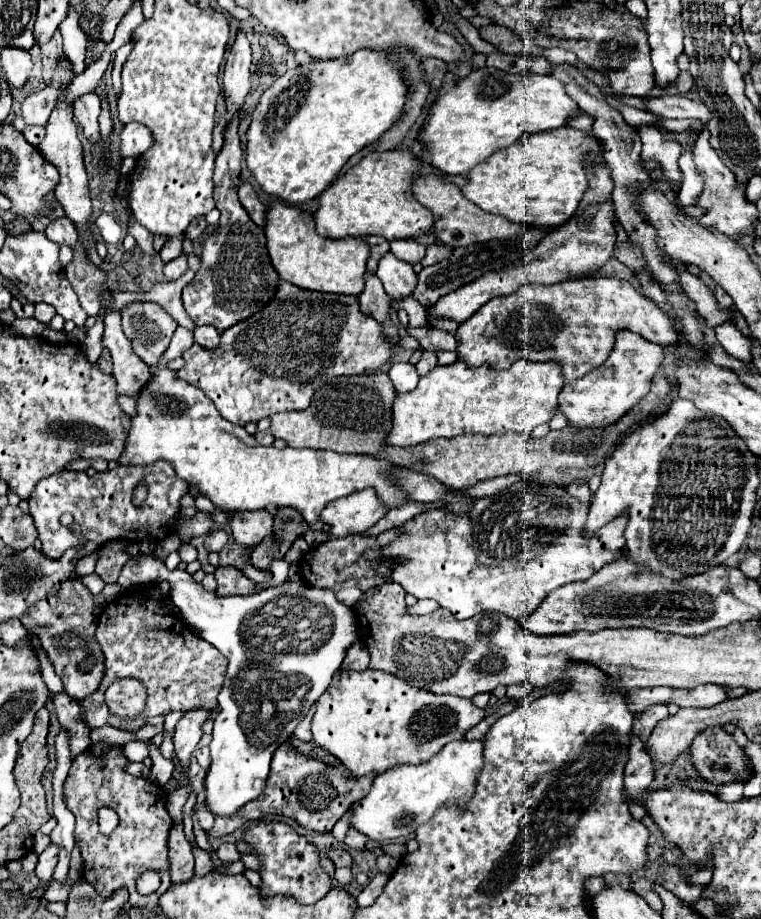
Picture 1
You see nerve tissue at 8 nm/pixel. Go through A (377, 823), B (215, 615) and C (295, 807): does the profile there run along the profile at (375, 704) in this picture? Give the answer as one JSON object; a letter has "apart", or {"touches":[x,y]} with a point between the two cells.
{"A":{"touches":[422,762]},"B":{"touches":[328,686]},"C":{"touches":[363,775]}}

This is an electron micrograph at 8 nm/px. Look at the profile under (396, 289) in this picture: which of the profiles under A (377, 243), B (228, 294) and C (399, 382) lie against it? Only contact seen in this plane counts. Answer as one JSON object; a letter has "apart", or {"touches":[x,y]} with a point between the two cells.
{"A":{"touches":[379,261]},"B":"apart","C":"apart"}

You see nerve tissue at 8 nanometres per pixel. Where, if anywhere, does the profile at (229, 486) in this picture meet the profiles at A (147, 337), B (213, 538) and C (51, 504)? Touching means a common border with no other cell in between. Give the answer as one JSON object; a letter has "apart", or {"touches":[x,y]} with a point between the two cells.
{"A":{"touches":[166,348]},"B":"apart","C":{"touches":[153,464]}}

